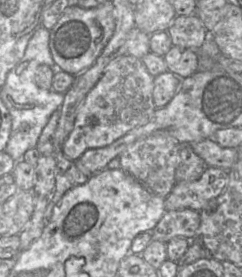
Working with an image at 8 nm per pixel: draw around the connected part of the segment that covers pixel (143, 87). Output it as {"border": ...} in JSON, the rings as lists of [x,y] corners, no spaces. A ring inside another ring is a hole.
{"border":[[[128,54],[114,59],[79,108],[73,130],[62,145],[63,154],[76,161],[86,150],[110,145],[135,127],[147,123],[156,110],[153,86],[154,77],[141,59]]]}

